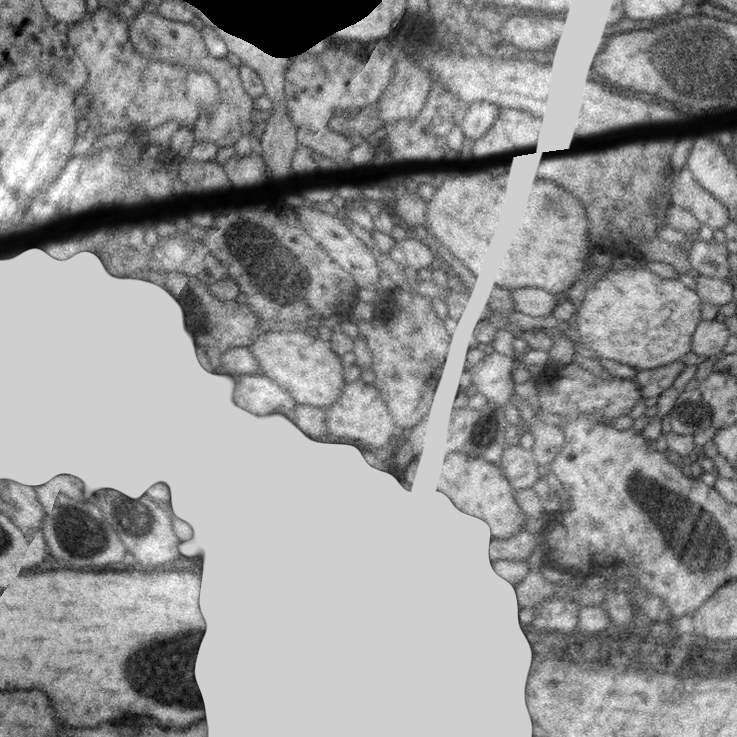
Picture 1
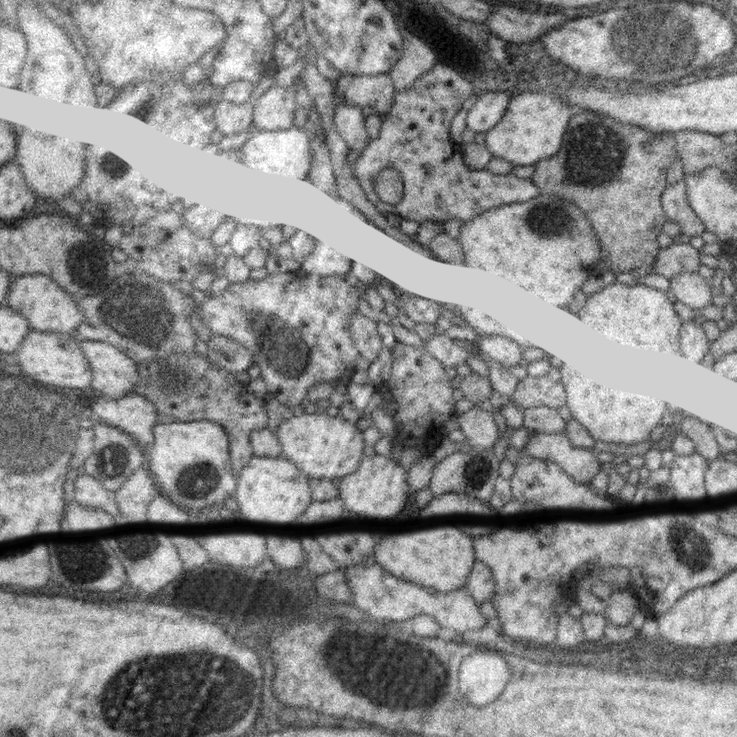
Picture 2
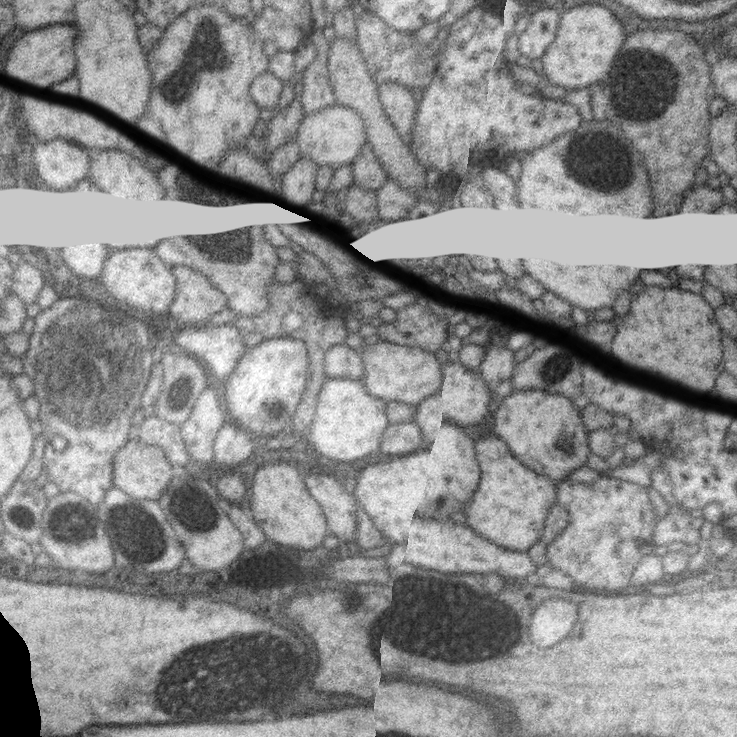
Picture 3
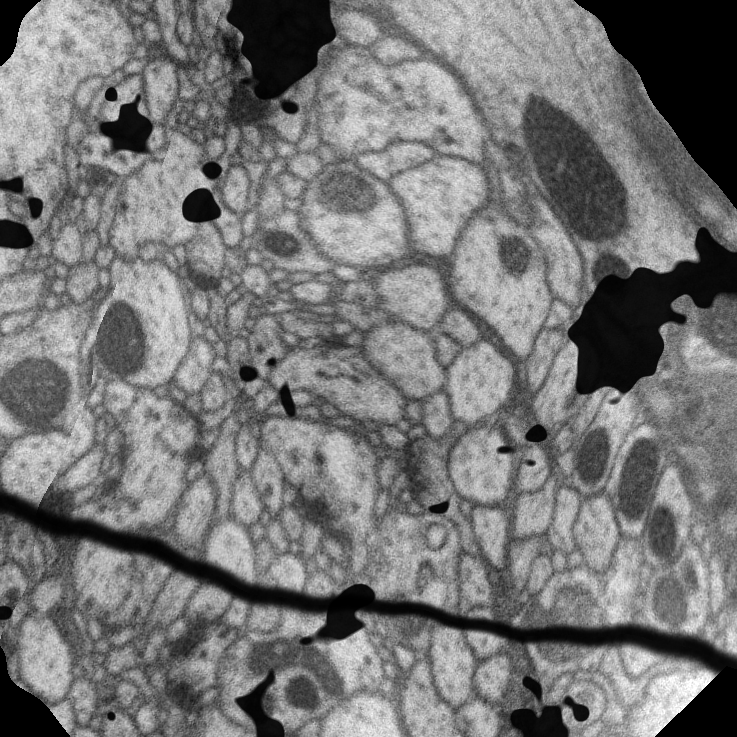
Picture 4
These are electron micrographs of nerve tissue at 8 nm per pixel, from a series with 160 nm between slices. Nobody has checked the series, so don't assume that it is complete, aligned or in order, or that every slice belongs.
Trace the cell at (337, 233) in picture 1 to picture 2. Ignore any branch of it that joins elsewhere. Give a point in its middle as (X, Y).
(364, 333)

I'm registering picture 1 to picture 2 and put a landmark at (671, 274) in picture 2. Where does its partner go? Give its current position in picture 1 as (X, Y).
(692, 269)

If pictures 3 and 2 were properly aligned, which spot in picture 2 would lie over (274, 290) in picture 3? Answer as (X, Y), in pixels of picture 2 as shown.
(202, 379)

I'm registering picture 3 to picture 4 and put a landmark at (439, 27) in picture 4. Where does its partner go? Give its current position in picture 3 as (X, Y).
(642, 617)

